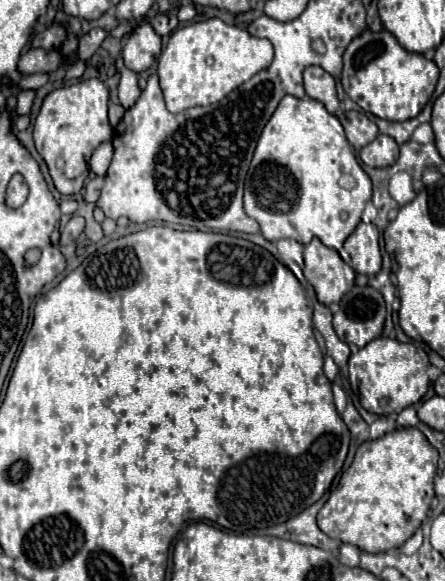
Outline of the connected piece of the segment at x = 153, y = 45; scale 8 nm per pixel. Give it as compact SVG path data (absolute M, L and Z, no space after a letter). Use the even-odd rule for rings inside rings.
M144 22L136 26L134 32L130 34L122 50L122 58L130 70L142 72L158 60L160 50L162 50L162 36L156 34L148 22Z

